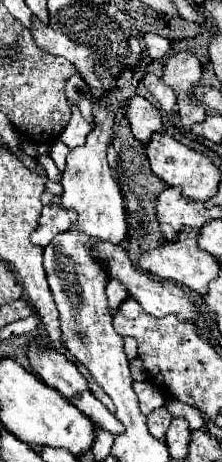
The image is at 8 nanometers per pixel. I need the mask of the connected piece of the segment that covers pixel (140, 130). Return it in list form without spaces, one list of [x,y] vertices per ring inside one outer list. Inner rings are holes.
[[[134,96],[128,102],[126,116],[130,120],[130,128],[132,128],[134,138],[140,140],[142,144],[148,144],[150,138],[152,138],[152,134],[164,132],[164,126],[162,126],[162,118],[160,118],[158,108],[154,108],[142,96]]]

